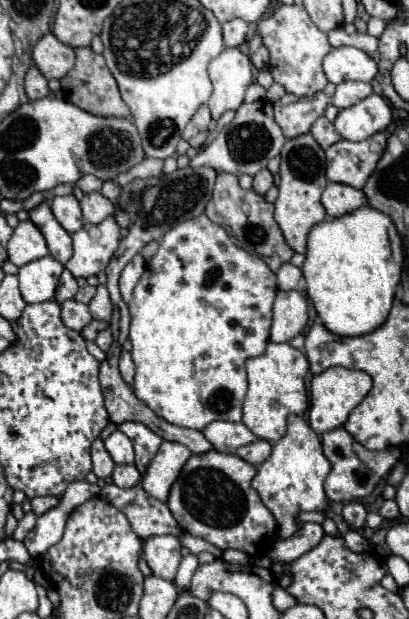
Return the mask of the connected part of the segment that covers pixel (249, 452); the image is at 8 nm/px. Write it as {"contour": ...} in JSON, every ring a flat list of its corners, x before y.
{"contour":[[256,440,252,444,246,444,236,450,236,456,246,460,252,466,260,466,272,452,272,444,268,440]]}

